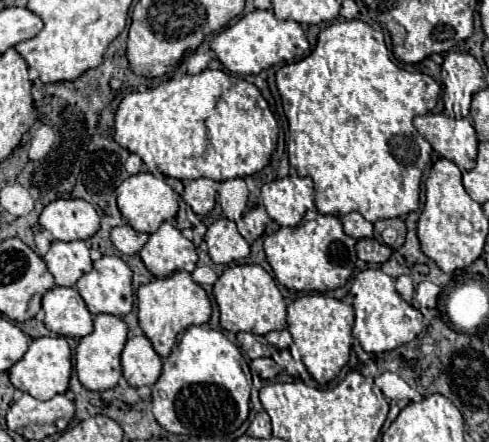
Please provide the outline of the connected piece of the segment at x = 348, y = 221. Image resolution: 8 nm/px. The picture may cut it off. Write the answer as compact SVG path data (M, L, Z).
M349 212L341 216L343 230L351 238L373 238L373 224L367 222L359 212Z

